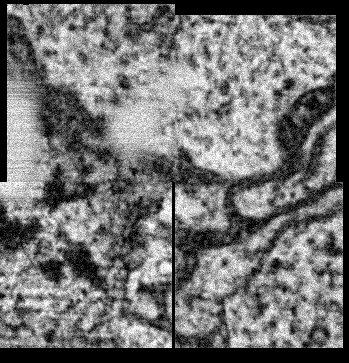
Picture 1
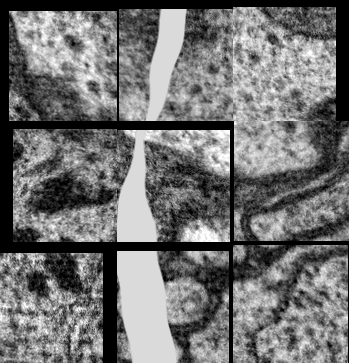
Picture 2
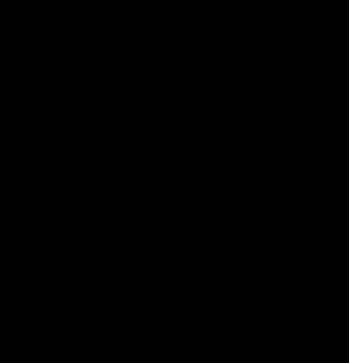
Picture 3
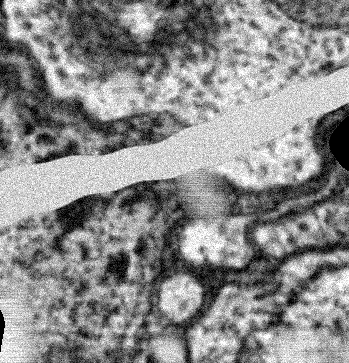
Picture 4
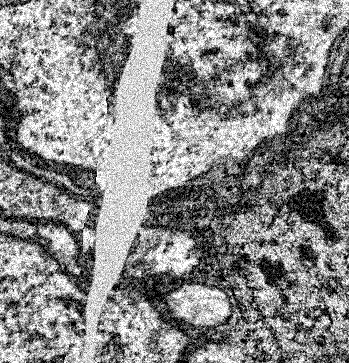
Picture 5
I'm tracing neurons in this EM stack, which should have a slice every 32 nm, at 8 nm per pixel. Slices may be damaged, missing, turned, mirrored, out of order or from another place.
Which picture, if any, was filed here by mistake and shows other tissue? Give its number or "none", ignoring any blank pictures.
none

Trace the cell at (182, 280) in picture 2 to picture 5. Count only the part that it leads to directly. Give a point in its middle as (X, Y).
(200, 305)

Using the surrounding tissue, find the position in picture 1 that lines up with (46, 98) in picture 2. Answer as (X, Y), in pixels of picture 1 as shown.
(54, 112)

